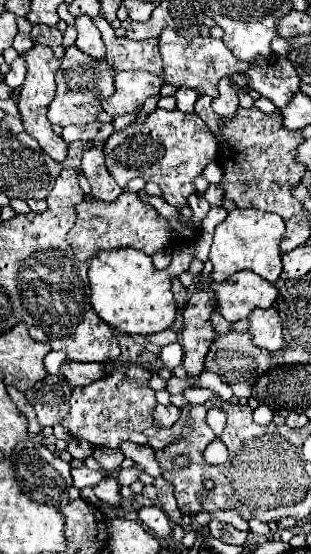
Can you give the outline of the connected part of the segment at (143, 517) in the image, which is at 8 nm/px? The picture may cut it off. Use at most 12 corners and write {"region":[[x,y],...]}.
{"region":[[157,506],[141,508],[139,520],[157,536],[171,534],[169,518]]}

